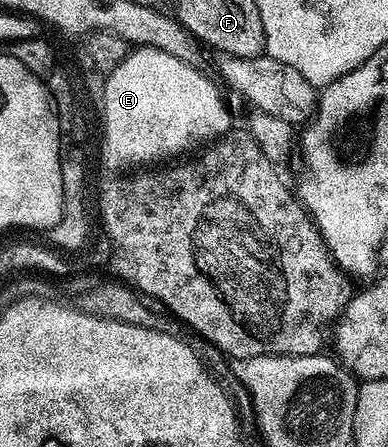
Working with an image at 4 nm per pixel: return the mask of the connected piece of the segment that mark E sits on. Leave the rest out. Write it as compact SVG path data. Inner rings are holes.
M136 48L129 51L118 67L110 73L107 73L106 84L108 86L108 156L110 162L138 162L140 160L157 160L163 161L163 156L172 156L175 152L180 152L183 148L196 148L207 145L224 135L233 127L232 116L224 109L224 100L220 97L220 92L216 89L215 84L206 76L196 69L195 63L179 60L174 58L174 54L166 54L157 48Z

